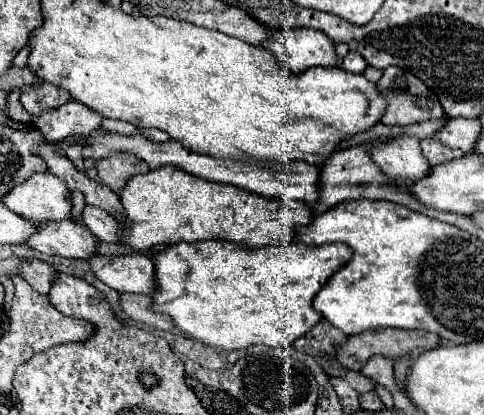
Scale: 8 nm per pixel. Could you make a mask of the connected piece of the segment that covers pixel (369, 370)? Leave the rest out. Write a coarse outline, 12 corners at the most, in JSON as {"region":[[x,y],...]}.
{"region":[[370,357],[360,373],[374,377],[392,395],[402,393],[394,381],[392,361]]}

